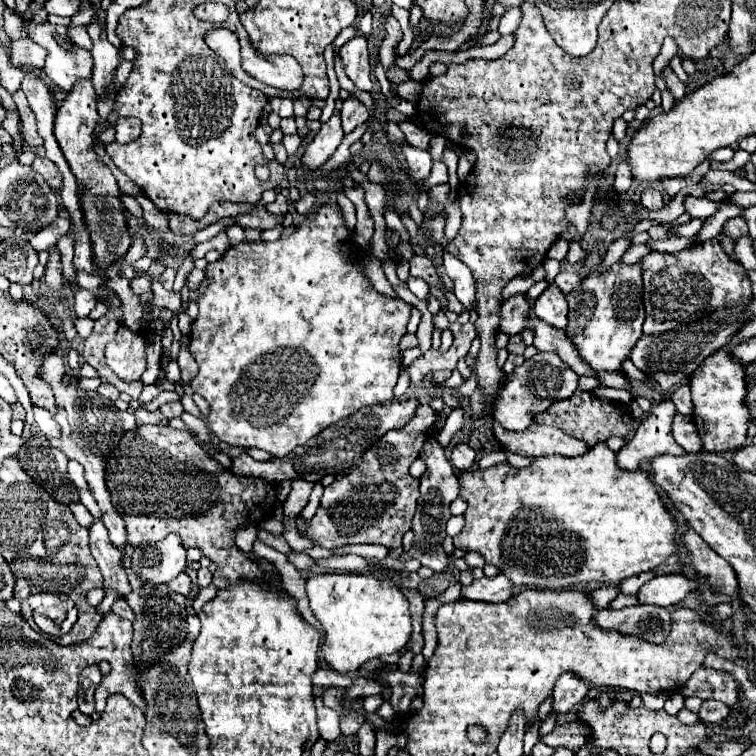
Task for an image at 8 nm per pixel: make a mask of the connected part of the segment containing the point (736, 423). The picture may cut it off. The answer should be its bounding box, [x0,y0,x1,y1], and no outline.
[691,353,751,453]

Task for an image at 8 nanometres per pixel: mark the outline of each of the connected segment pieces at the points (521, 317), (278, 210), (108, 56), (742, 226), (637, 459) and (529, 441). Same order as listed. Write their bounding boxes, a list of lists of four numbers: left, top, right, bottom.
[[499,295,529,335],[267,193,289,215],[87,11,119,97],[723,217,747,239],[617,395,687,471],[491,423,589,457]]

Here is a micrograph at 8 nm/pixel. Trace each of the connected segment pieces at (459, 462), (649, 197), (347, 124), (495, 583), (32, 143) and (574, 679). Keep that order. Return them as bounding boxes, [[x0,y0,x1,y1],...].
[[449,443,475,471],[639,189,665,211],[341,95,369,133],[461,573,515,603],[13,91,43,147],[553,673,589,713]]

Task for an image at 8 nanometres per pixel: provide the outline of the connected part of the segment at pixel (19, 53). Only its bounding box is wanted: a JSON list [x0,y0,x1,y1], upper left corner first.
[9,39,47,69]

